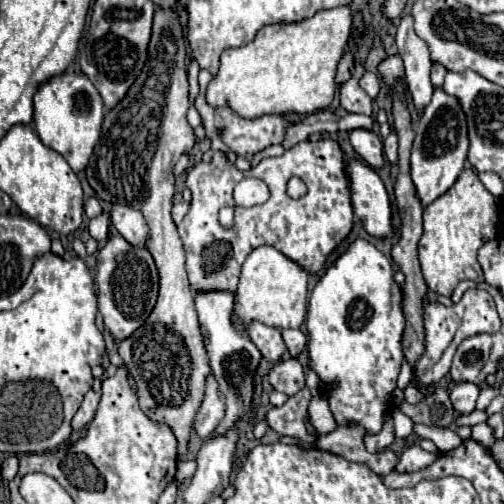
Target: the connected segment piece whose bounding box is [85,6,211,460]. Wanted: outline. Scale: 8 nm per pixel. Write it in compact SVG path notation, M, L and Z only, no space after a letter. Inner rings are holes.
M155 8L153 18L153 36L149 42L149 58L145 62L145 68L141 70L139 78L127 92L127 96L105 114L103 120L103 136L97 144L89 166L85 170L87 182L95 190L99 200L105 202L121 202L127 204L139 212L143 212L143 218L149 226L149 240L147 248L155 258L157 270L159 270L159 298L157 304L149 316L149 320L127 340L119 344L119 356L123 358L129 374L135 380L135 392L139 398L139 406L151 420L157 424L165 424L171 428L171 432L177 438L177 458L185 458L189 434L193 430L195 412L199 410L199 404L203 402L205 394L205 380L211 372L207 350L203 344L201 328L197 322L195 302L189 288L185 264L183 264L183 242L179 240L177 226L171 218L171 206L173 206L173 194L175 194L175 176L173 166L179 160L183 152L191 152L195 144L195 132L191 124L187 122L187 110L189 110L189 82L187 82L187 66L185 66L185 38L183 38L183 26L179 20L177 8Z

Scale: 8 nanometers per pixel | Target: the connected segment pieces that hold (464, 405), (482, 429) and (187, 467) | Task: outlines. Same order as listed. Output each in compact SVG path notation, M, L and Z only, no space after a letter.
M471 382L455 384L453 390L451 390L451 402L453 402L455 412L459 412L459 414L471 414L475 410L477 396L479 396L477 384L471 384Z
M475 424L473 428L473 440L483 444L483 446L493 446L495 444L495 436L493 436L493 428L487 424Z
M183 460L177 464L177 476L175 476L175 482L177 484L183 484L187 478L191 478L195 474L195 462L193 460Z

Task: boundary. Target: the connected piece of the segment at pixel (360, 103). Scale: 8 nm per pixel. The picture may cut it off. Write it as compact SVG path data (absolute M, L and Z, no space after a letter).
M358 64L351 80L341 86L341 106L349 113L371 116L373 112L373 100L357 84L365 71L364 66Z

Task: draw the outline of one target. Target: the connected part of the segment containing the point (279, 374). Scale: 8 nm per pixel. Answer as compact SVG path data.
M287 358L279 364L275 364L275 368L271 368L269 382L273 384L275 390L279 390L287 396L293 396L305 388L303 366L299 364L297 358Z

